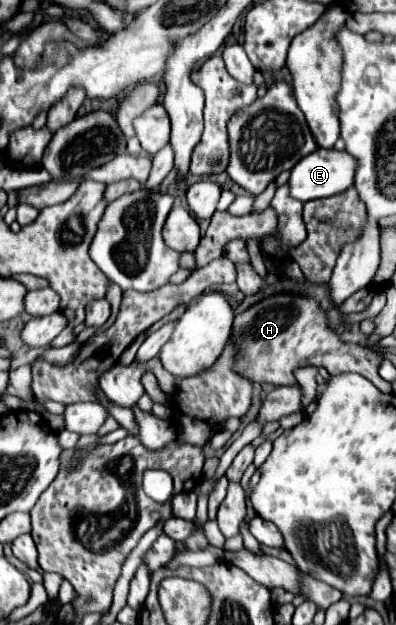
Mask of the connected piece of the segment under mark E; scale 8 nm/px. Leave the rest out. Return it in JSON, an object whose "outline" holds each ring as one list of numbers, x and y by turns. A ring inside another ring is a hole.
{"outline":[[315,149,307,157,303,157,291,171,291,197,299,201,313,201,313,199,323,199,331,197,337,193,343,193,345,189,353,187,353,173,357,171,357,159,345,151,337,149]]}

